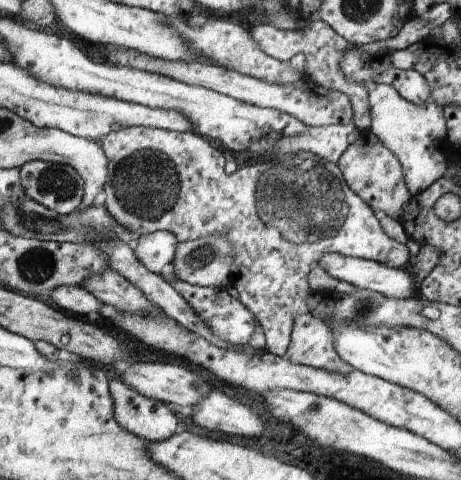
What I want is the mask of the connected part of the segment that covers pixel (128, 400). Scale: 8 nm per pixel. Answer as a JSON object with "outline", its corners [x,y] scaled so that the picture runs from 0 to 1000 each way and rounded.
{"outline":[[[262,792],[241,794],[241,819],[252,877],[323,923],[362,917],[395,892],[395,873],[358,838],[310,825]]]}

